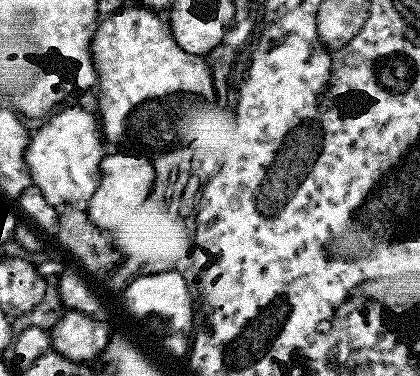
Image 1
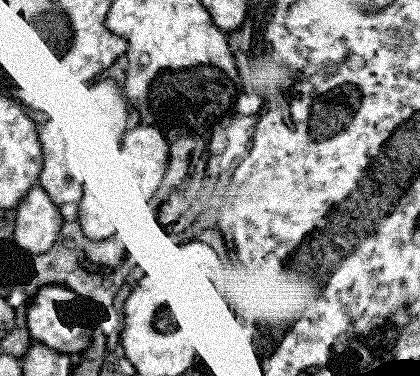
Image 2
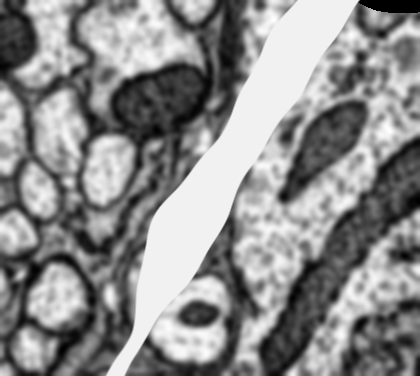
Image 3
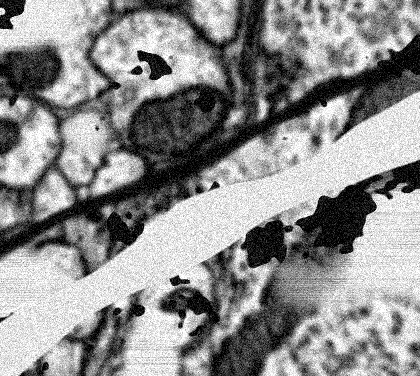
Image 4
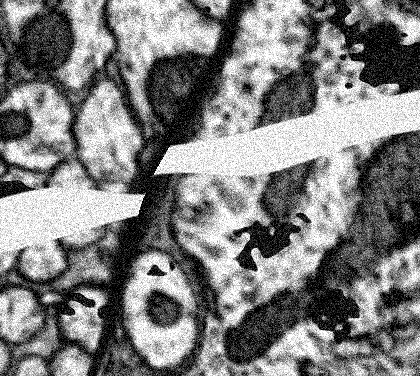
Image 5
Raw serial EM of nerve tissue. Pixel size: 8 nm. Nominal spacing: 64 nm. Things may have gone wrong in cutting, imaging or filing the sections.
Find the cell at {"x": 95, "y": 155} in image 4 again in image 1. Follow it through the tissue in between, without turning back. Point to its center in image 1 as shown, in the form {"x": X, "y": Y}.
{"x": 64, "y": 154}

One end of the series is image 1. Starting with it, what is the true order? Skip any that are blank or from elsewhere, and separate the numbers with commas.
1, 5, 3, 2, 4

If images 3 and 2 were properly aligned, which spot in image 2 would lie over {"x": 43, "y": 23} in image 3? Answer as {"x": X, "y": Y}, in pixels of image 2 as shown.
{"x": 83, "y": 14}

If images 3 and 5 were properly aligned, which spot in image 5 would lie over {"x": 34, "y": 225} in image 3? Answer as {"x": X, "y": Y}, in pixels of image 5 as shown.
{"x": 64, "y": 253}

